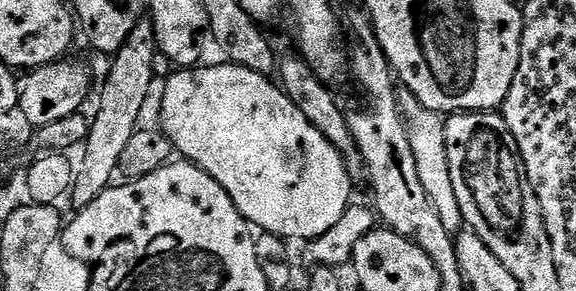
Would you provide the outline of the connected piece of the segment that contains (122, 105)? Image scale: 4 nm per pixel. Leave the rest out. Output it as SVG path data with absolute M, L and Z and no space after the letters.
M137 19L130 30L126 42L111 57L112 69L104 80L104 89L100 92L100 105L96 108L96 117L91 117L88 125L88 138L82 145L84 157L74 172L70 189L70 201L73 209L79 210L90 206L94 198L98 198L113 183L112 176L117 175L116 166L126 142L138 130L136 119L144 112L144 103L148 100L148 91L157 79L154 74L154 58L156 47L156 32L152 28L151 19Z

